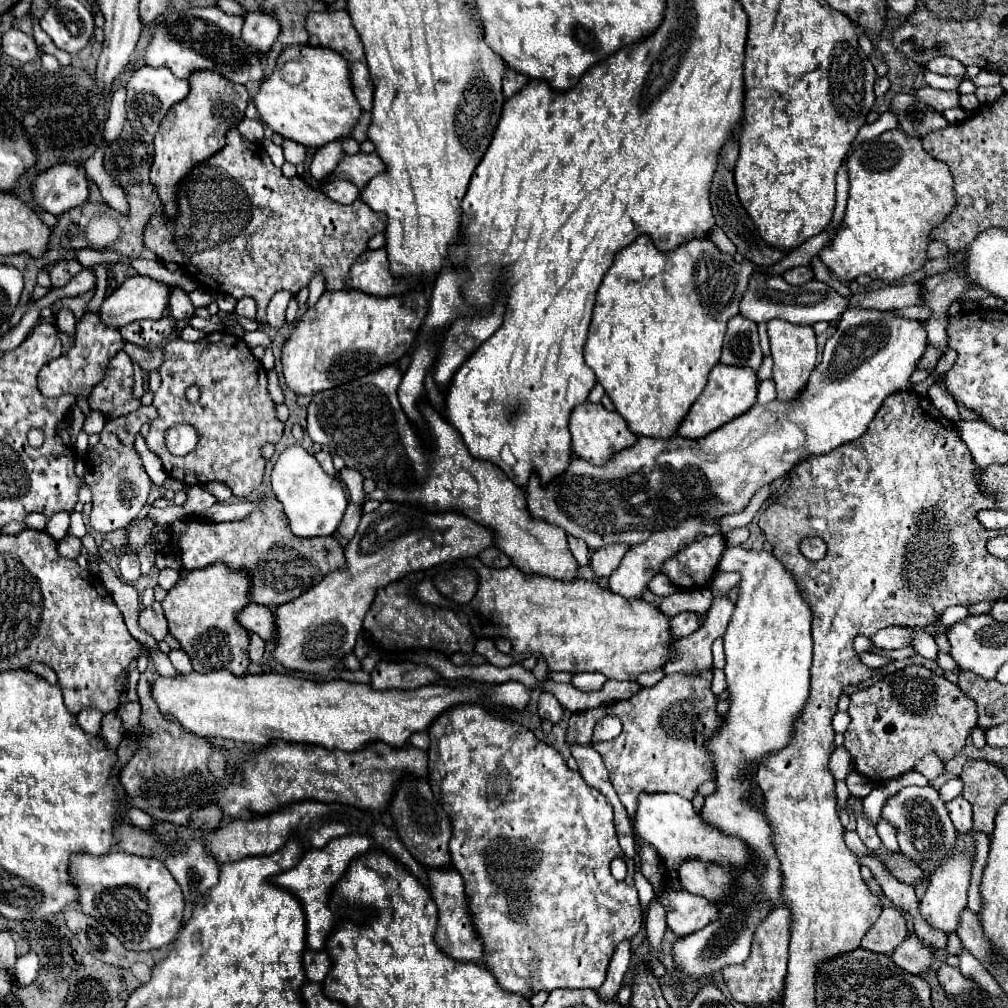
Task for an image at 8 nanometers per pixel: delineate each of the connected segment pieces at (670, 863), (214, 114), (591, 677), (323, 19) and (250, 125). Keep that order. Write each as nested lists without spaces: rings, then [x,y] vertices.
[[[642,793],[638,797],[638,809],[632,819],[634,837],[640,843],[650,843],[656,847],[658,857],[664,861],[666,869],[678,867],[682,859],[704,859],[704,861],[716,861],[722,865],[734,865],[742,867],[746,863],[746,847],[738,843],[738,839],[728,839],[720,831],[714,831],[712,827],[706,827],[698,811],[692,807],[692,803],[676,793]]]
[[[196,71],[194,75],[190,75],[188,83],[190,95],[182,103],[170,107],[154,139],[154,163],[150,181],[156,185],[160,201],[168,215],[176,215],[174,187],[178,185],[178,181],[196,163],[212,157],[224,147],[226,131],[234,129],[244,119],[244,109],[250,99],[244,85],[230,83],[228,79],[224,79],[224,75],[218,75],[218,71]]]
[[[576,673],[572,685],[582,691],[598,691],[604,685],[606,677],[602,673]]]
[[[312,11],[306,17],[306,31],[316,39],[320,47],[328,47],[340,53],[348,63],[362,61],[364,51],[350,15],[342,11]]]
[[[244,119],[240,125],[238,125],[238,133],[248,139],[248,141],[254,141],[254,143],[260,143],[262,137],[264,137],[264,127],[258,119]]]

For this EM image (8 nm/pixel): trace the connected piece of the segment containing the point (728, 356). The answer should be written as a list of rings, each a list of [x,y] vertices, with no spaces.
[[[736,315],[728,321],[720,363],[734,367],[750,367],[758,373],[758,367],[762,363],[762,351],[754,321],[742,315]]]

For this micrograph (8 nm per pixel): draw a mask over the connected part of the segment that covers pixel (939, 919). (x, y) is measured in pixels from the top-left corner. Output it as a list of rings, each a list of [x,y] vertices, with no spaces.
[[[972,853],[970,855],[952,855],[946,863],[942,863],[930,877],[928,889],[920,899],[918,913],[920,917],[938,931],[952,933],[956,931],[960,911],[966,907],[966,897],[968,897],[968,887],[970,887],[970,867],[972,867]]]

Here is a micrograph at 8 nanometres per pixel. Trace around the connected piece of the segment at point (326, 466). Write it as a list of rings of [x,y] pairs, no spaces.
[[[320,451],[320,453],[316,453],[316,459],[318,459],[318,463],[322,465],[322,469],[324,469],[328,475],[332,475],[332,477],[338,475],[338,471],[336,471],[334,465],[332,465],[332,457],[330,457],[328,451]]]

